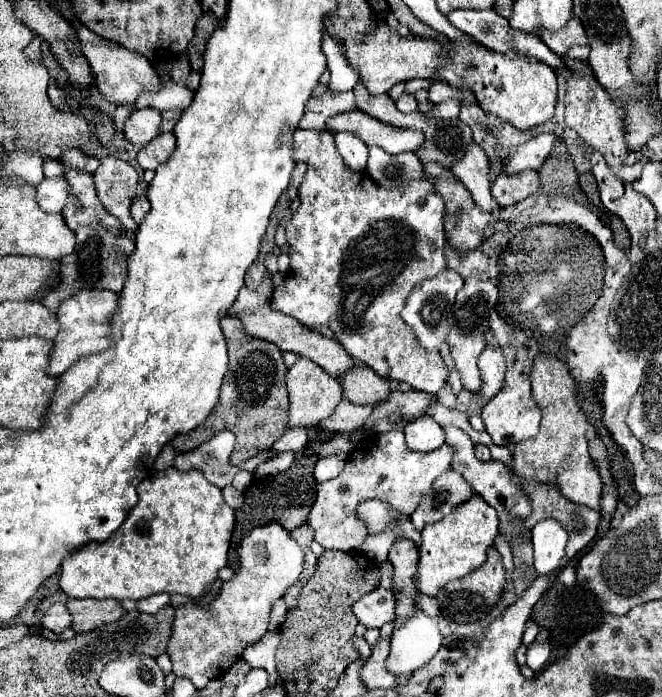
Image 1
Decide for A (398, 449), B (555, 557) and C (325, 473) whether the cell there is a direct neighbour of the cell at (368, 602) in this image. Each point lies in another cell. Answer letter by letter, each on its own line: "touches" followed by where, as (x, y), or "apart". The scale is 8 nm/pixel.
A: apart
B: apart
C: apart

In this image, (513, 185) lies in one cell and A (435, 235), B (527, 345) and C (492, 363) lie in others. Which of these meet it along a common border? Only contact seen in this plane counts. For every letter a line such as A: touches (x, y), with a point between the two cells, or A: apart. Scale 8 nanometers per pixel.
A: apart
B: apart
C: apart

